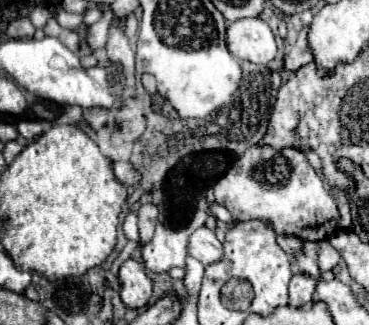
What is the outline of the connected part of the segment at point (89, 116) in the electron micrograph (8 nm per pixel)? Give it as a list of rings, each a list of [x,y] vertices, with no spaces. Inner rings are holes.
[[[86,109],[84,111],[84,119],[94,127],[94,129],[102,129],[108,121],[108,111],[106,109]]]

